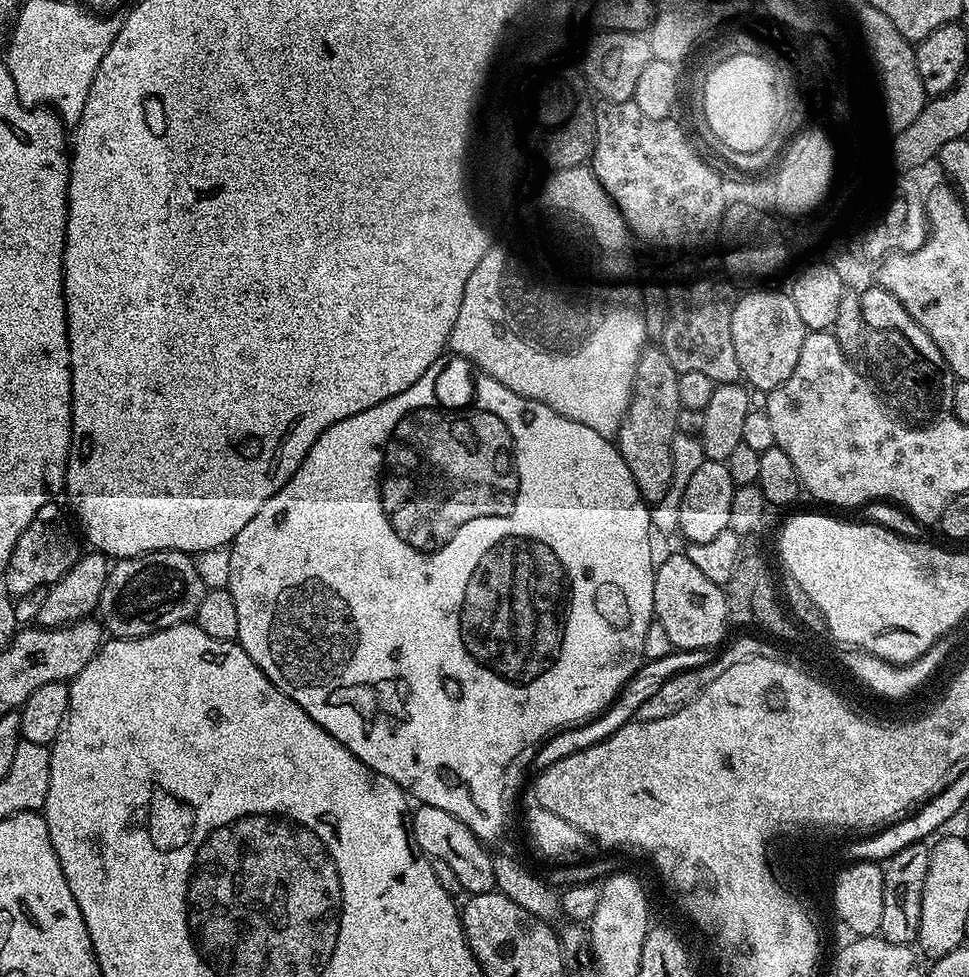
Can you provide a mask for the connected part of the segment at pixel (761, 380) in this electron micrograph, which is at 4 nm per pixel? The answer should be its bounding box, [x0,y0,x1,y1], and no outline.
[730,291,808,394]

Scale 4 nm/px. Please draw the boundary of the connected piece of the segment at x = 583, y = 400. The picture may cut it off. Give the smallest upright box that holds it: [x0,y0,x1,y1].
[450,167,646,437]

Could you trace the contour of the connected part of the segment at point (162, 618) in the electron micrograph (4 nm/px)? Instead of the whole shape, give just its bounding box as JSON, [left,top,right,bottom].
[98,552,205,640]

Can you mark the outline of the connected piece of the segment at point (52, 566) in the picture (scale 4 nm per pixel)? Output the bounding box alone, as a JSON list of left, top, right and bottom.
[2,502,82,598]

